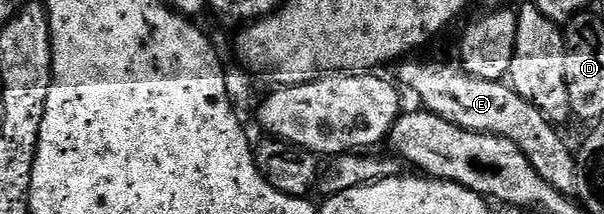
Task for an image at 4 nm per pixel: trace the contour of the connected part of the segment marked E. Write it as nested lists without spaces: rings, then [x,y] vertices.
[[[415,58],[404,59],[398,65],[398,67],[400,66],[400,81],[398,80],[398,83],[404,89],[407,87],[423,103],[420,105],[426,111],[431,112],[437,118],[445,118],[445,122],[451,122],[470,132],[488,132],[494,136],[509,138],[509,142],[516,144],[525,154],[525,158],[529,158],[533,170],[537,170],[537,174],[541,174],[541,178],[545,178],[545,182],[549,182],[549,186],[553,186],[553,190],[557,190],[562,196],[575,196],[575,187],[577,186],[576,153],[573,151],[573,148],[571,152],[570,146],[559,137],[560,129],[552,124],[550,120],[546,120],[541,114],[541,110],[537,110],[532,104],[525,102],[525,98],[521,98],[521,94],[517,94],[510,83],[503,80],[475,78],[473,74],[469,74],[455,62],[446,64],[443,60],[411,59]]]

